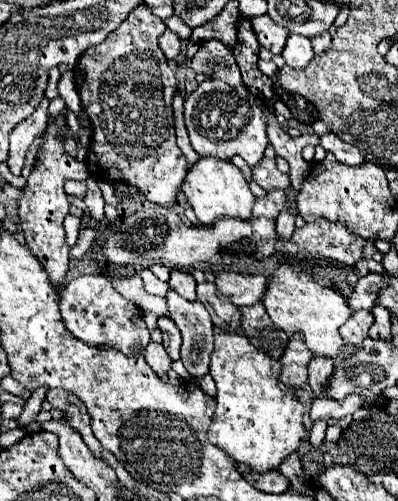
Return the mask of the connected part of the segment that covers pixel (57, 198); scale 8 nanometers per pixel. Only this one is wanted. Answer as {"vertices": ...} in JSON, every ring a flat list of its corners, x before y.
{"vertices":[[56,117,54,125,50,125,46,129,44,145,40,147,40,155,38,155,40,163,32,169,24,195,18,201,18,215,20,215,20,225,24,231,26,245,38,257,38,261,44,265,50,283,58,291,64,287,64,279,66,279,68,263,70,263,70,257,68,257,70,247,66,243,66,233,64,233,64,225,62,225,62,221,70,209,70,203,66,201,66,193,64,193,64,181,66,179,86,181,88,179,86,165,82,161,68,157,62,149,60,135,64,133,64,129,66,129,66,123,62,121,62,117]]}

